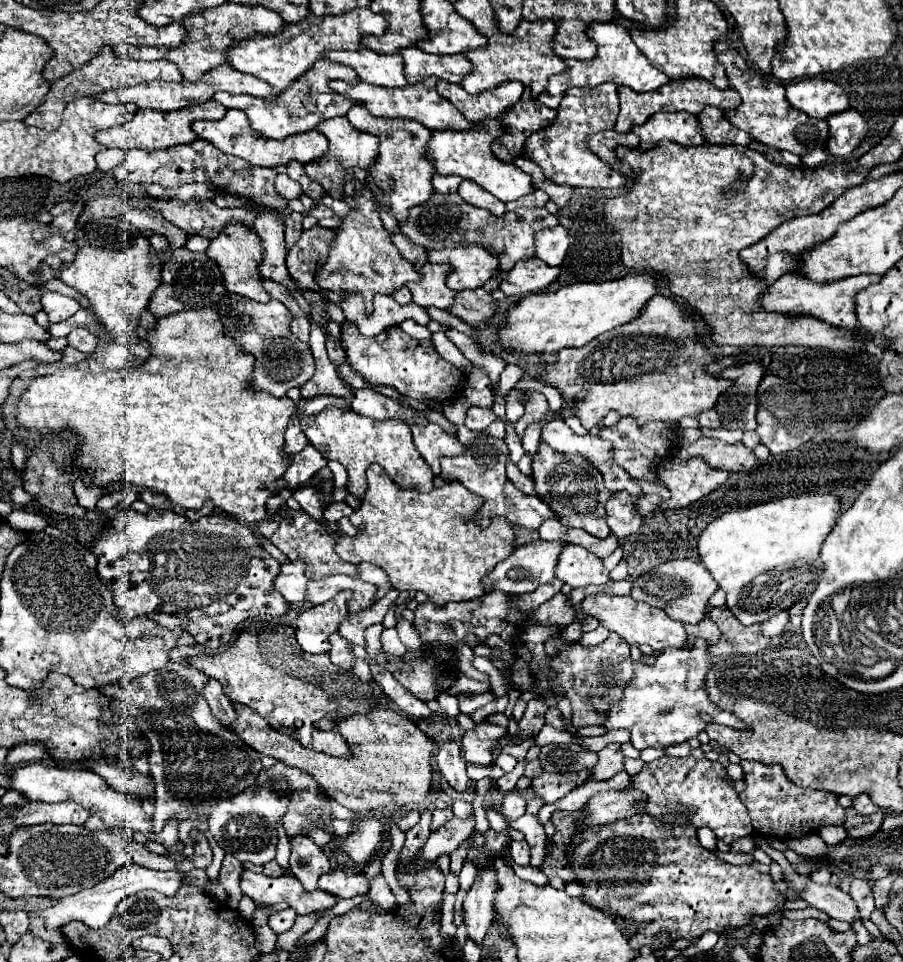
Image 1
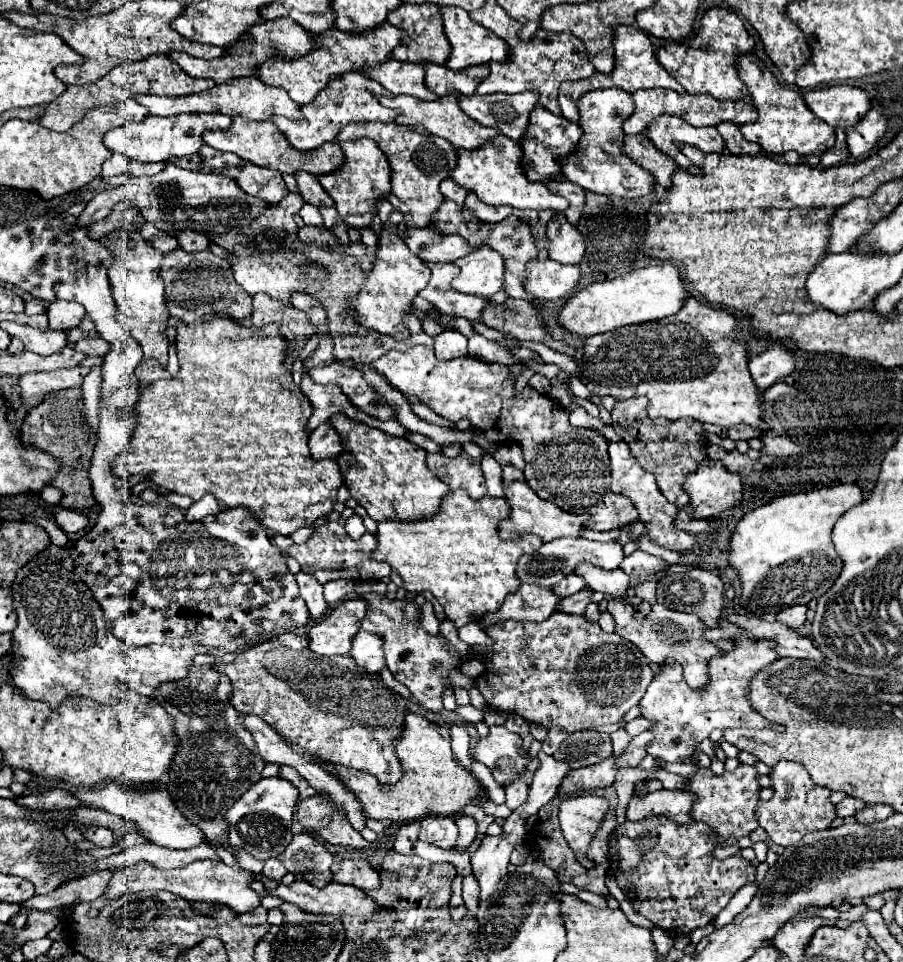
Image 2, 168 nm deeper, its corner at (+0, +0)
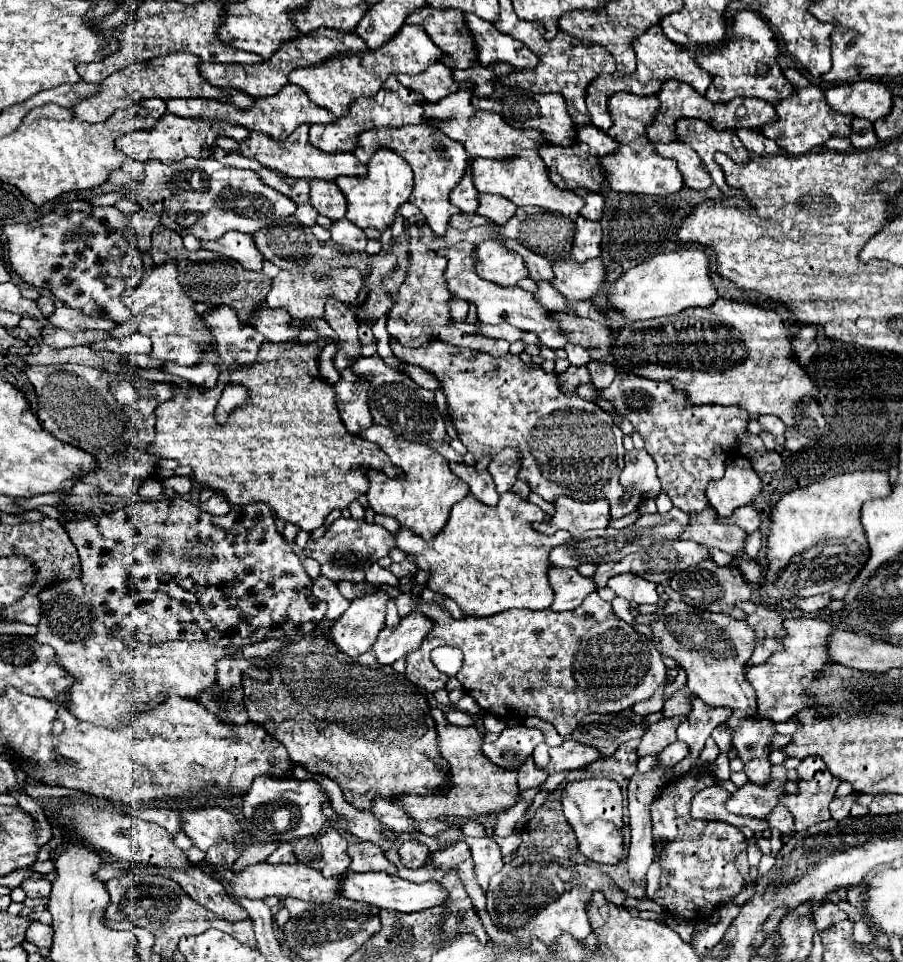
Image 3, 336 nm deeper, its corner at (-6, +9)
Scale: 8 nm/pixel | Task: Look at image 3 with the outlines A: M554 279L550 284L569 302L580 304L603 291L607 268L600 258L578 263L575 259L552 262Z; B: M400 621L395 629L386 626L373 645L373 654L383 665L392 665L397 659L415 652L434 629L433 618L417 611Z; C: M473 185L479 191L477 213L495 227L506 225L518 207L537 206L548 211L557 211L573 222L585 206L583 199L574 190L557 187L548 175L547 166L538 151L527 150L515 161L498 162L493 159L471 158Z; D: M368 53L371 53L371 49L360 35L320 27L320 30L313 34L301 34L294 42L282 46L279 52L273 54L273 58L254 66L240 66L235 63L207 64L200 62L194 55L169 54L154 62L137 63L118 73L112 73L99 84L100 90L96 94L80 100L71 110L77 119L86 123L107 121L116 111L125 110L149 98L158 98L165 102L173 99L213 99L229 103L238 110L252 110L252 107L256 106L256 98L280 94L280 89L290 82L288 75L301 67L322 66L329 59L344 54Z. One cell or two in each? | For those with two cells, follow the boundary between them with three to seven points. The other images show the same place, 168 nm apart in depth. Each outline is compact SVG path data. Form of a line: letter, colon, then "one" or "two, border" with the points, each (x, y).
A: one
B: one
C: two, border (480, 194), (499, 194), (517, 207)
D: two, border (200, 62), (200, 72), (214, 86), (218, 86), (221, 89), (241, 91), (254, 99)

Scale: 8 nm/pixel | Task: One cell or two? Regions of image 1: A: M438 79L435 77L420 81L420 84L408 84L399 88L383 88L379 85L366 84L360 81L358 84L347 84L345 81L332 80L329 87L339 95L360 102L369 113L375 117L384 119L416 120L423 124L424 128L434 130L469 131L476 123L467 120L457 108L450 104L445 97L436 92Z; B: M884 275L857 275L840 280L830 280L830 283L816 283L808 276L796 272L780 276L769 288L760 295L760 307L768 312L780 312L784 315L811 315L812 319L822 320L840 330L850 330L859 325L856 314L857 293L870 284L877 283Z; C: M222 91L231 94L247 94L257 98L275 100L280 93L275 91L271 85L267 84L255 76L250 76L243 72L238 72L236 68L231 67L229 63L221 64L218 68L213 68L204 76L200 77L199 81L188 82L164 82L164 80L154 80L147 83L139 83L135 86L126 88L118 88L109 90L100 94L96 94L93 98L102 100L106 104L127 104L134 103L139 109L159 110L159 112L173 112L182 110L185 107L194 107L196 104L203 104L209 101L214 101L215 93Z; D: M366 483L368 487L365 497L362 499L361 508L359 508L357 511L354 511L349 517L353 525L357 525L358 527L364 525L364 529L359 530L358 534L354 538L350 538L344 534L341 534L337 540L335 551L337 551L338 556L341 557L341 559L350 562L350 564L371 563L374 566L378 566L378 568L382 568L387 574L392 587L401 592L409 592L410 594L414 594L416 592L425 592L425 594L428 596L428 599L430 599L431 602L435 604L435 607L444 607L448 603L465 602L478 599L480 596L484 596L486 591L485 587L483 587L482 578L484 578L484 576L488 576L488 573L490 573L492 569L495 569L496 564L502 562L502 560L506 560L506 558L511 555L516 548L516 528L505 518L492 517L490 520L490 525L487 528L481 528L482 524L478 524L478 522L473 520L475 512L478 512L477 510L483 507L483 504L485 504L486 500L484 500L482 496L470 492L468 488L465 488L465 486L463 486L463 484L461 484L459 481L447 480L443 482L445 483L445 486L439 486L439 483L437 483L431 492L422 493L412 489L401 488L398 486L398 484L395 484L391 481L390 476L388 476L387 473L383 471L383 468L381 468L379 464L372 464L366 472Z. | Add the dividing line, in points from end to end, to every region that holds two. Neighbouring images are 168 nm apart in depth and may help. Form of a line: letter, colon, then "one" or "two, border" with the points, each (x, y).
A: one
B: one
C: one
D: one

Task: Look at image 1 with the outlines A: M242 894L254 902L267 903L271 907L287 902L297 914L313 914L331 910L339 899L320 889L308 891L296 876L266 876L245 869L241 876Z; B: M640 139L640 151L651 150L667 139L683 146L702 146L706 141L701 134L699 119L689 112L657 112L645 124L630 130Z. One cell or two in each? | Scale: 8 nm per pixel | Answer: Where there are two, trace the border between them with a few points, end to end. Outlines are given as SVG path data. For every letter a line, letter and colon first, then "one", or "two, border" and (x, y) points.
A: one
B: one

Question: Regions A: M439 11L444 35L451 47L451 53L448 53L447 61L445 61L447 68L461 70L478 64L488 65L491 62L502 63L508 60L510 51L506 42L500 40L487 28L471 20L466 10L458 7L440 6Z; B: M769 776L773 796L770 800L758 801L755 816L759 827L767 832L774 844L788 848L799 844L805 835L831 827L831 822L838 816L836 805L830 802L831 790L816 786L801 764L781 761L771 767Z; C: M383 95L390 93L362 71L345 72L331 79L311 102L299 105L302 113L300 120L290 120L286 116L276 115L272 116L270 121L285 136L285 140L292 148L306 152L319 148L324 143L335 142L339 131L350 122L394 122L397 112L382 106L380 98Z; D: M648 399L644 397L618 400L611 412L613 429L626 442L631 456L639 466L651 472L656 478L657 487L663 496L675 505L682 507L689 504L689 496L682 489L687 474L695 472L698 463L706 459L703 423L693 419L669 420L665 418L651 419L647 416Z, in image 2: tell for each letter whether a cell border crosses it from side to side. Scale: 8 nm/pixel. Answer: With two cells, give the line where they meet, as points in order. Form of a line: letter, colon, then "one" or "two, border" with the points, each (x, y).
A: one
B: one
C: one
D: one

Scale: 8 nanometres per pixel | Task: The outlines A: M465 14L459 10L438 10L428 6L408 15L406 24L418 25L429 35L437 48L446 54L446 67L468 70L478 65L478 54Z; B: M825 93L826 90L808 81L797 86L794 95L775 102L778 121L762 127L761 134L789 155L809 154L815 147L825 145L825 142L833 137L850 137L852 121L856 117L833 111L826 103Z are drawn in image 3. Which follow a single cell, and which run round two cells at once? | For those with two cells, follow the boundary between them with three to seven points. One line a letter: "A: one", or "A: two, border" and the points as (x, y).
A: one
B: one

